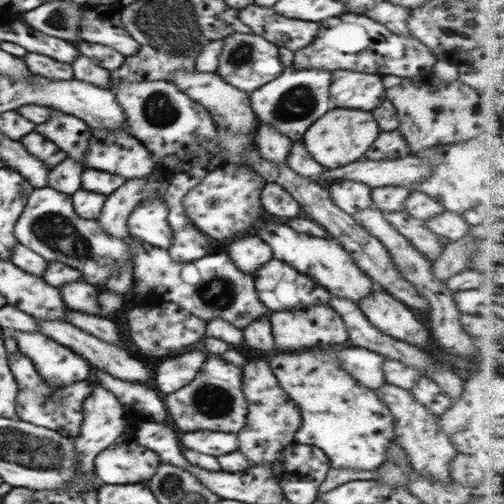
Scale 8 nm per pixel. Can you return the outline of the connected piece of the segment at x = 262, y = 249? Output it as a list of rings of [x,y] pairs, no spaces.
[[[253,232],[234,239],[225,253],[240,271],[251,275],[273,258],[271,246]]]

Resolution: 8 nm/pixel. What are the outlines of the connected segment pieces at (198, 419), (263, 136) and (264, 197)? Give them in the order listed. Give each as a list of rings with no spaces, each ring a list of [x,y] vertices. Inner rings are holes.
[[[222,356],[207,357],[198,374],[186,386],[166,395],[167,412],[183,433],[206,430],[238,433],[247,422],[248,401],[242,390],[243,369],[228,363]]]
[[[258,121],[256,124],[257,148],[260,150],[260,155],[269,162],[275,164],[286,164],[292,140],[284,133],[278,131],[276,127]]]
[[[266,183],[261,193],[261,205],[272,216],[292,219],[303,212],[300,204],[282,186]]]

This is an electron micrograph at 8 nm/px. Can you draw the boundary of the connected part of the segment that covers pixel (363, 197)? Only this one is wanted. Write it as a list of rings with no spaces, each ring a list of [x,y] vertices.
[[[336,181],[330,186],[329,193],[334,205],[352,216],[363,209],[374,206],[371,189],[362,182]]]

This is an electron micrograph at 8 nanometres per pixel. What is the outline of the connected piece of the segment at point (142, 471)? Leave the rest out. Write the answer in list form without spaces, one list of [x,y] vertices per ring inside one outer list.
[[[125,432],[96,455],[94,470],[105,484],[138,484],[148,482],[158,464],[156,452],[140,446],[134,434]]]

